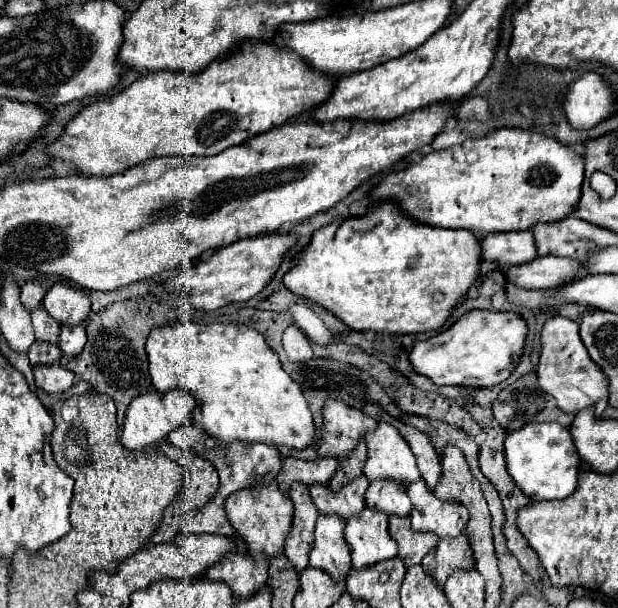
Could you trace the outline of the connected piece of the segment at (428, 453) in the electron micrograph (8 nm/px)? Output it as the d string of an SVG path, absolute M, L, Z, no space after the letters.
M367 405L365 411L371 411L375 415L377 421L387 421L391 425L397 427L397 431L403 435L403 439L409 443L413 455L417 457L417 467L423 475L423 481L427 483L429 491L435 491L435 487L439 485L439 473L441 473L441 461L439 455L435 453L435 449L431 447L429 439L425 433L421 433L419 429L411 427L411 425L403 425L399 419L393 419L391 415L387 415L381 407L377 405Z

